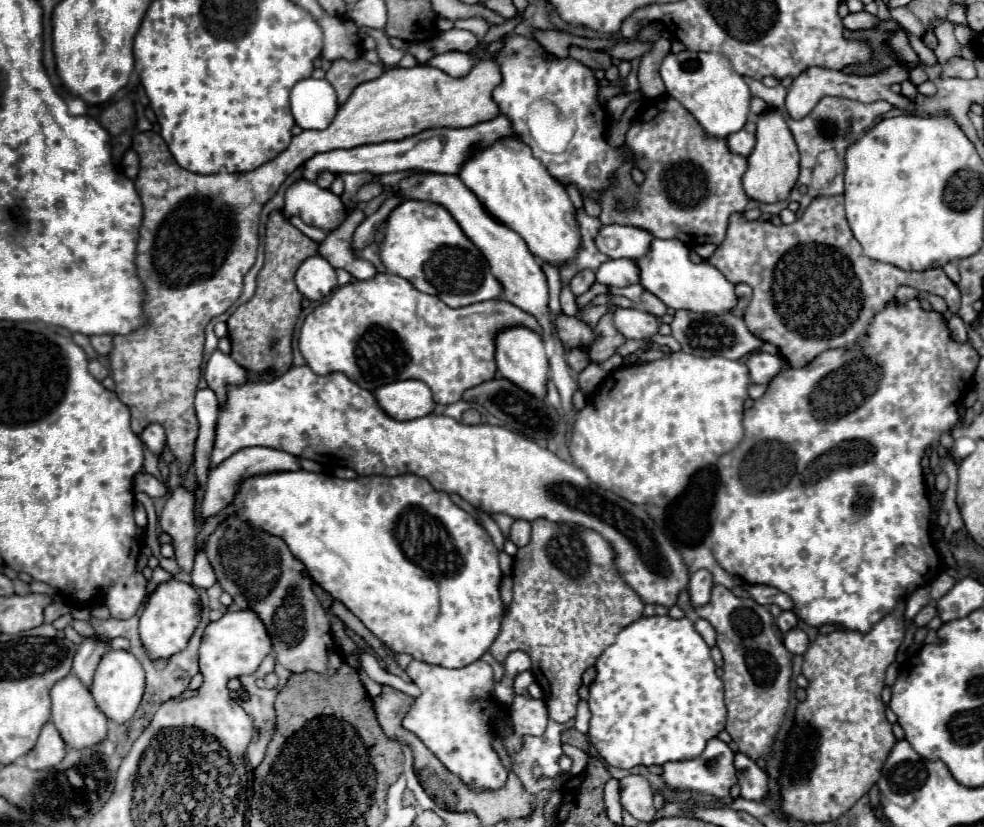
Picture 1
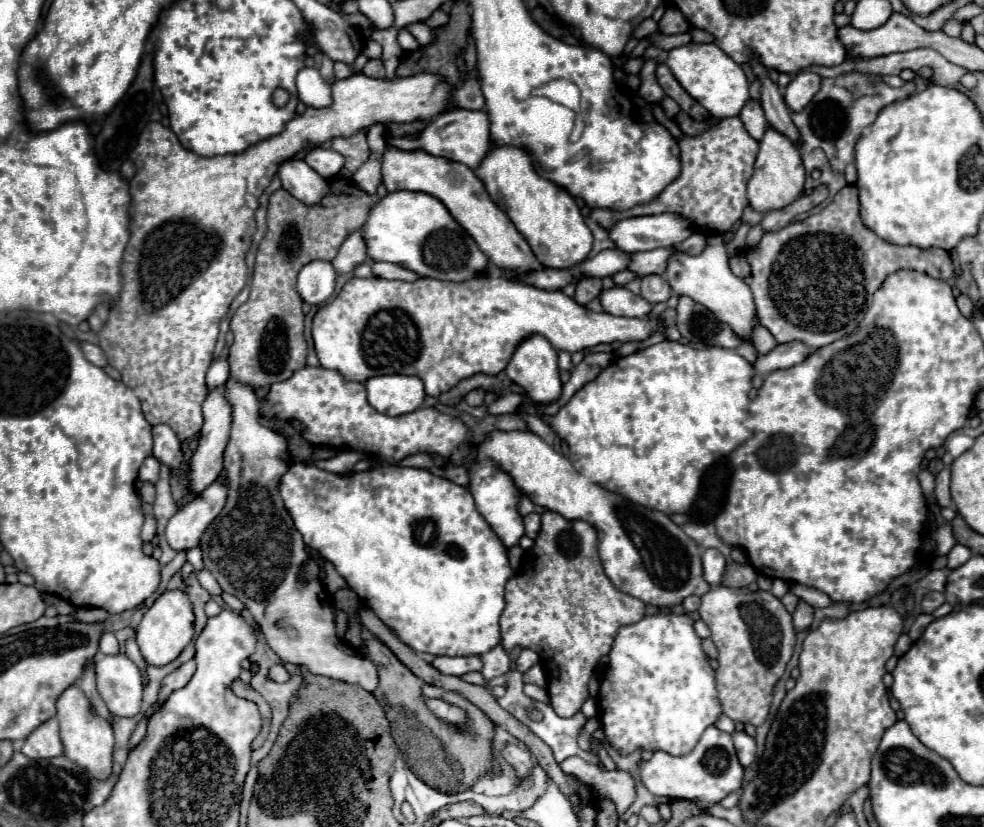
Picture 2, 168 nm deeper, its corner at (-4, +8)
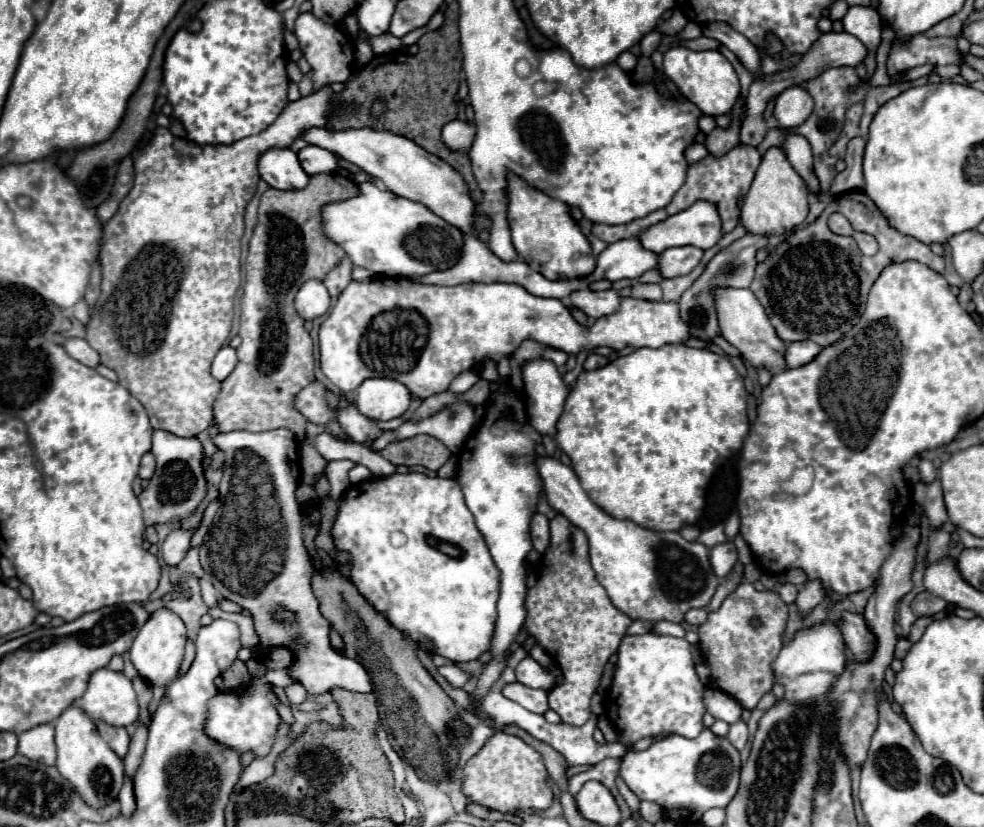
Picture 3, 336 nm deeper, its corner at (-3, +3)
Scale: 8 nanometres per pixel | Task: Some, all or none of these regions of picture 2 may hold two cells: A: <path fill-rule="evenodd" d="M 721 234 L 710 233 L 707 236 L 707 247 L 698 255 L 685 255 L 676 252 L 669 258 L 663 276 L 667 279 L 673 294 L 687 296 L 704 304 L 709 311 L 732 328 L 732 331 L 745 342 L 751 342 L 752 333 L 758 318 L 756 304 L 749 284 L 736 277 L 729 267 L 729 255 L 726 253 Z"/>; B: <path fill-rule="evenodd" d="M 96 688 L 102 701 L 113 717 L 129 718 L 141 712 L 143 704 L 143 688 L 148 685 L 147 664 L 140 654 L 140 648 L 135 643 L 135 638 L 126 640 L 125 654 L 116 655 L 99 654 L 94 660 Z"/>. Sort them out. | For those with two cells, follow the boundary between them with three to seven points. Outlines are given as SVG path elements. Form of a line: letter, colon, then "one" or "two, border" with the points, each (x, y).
A: one
B: two, border (124, 654), (137, 667), (144, 686)

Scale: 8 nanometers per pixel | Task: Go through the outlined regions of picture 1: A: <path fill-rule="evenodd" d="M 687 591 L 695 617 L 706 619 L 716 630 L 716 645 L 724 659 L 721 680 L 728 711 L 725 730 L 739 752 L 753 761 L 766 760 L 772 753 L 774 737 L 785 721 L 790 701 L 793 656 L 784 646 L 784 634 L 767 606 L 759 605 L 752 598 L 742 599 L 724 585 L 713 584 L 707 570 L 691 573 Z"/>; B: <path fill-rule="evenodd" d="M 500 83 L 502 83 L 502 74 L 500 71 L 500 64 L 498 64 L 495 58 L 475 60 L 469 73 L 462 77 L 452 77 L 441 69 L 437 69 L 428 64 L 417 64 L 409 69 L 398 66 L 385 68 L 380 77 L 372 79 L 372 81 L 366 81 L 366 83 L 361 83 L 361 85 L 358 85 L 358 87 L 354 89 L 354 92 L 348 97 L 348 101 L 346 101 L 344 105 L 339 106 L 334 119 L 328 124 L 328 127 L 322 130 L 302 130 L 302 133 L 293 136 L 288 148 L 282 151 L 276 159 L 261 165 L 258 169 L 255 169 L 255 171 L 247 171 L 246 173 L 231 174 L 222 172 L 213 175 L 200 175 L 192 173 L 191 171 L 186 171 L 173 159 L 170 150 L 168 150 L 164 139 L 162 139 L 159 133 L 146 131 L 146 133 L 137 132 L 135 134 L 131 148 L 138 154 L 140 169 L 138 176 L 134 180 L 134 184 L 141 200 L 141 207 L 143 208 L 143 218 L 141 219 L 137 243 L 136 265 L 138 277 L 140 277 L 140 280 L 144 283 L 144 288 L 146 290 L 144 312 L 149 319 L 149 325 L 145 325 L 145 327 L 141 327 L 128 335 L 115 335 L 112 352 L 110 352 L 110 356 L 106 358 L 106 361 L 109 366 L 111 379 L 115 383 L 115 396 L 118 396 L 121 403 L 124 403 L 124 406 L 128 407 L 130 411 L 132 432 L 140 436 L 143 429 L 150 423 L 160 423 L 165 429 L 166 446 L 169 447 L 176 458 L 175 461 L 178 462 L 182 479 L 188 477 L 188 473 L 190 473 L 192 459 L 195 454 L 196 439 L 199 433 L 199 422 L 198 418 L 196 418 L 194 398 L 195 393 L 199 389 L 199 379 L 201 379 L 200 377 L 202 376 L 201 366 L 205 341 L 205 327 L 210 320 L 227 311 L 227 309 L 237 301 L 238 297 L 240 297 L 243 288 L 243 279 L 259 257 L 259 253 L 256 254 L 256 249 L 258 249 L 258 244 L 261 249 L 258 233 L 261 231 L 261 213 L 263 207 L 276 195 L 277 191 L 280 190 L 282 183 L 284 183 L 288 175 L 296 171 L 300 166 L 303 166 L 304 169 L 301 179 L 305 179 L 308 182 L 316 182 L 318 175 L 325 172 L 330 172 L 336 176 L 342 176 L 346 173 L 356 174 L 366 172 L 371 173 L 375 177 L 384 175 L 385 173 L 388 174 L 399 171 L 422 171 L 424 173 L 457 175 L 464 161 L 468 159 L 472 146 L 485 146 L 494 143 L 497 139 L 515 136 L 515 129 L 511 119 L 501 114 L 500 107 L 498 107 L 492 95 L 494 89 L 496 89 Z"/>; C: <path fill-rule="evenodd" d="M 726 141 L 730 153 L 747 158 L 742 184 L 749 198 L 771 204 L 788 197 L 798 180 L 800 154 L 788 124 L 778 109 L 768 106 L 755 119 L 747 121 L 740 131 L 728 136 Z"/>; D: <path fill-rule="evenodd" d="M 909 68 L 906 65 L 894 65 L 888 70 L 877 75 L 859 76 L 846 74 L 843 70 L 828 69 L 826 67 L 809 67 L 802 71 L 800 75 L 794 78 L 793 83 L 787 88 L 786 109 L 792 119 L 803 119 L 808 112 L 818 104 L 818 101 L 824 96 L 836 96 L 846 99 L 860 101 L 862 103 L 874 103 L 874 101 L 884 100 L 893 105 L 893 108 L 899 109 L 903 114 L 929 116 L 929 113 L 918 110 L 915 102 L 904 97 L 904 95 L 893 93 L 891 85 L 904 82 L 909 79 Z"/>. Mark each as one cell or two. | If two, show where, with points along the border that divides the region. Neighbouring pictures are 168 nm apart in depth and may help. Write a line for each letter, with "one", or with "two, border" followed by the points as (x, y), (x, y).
A: two, border (713, 584), (709, 599), (694, 610)
B: two, border (501, 114), (473, 126), (430, 128), (399, 140), (319, 152), (308, 158), (303, 165)
C: two, border (754, 119), (755, 143), (747, 157)
D: one

